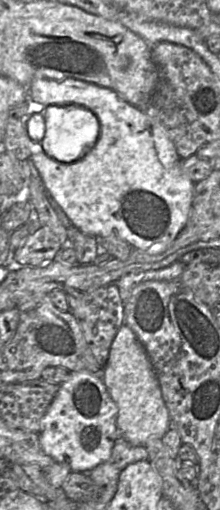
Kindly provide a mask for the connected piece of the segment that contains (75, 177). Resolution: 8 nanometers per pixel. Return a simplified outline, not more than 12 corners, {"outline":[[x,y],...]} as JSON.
{"outline":[[34,79],[96,142],[30,162],[73,226],[163,252],[195,183],[164,127],[113,90]]}

